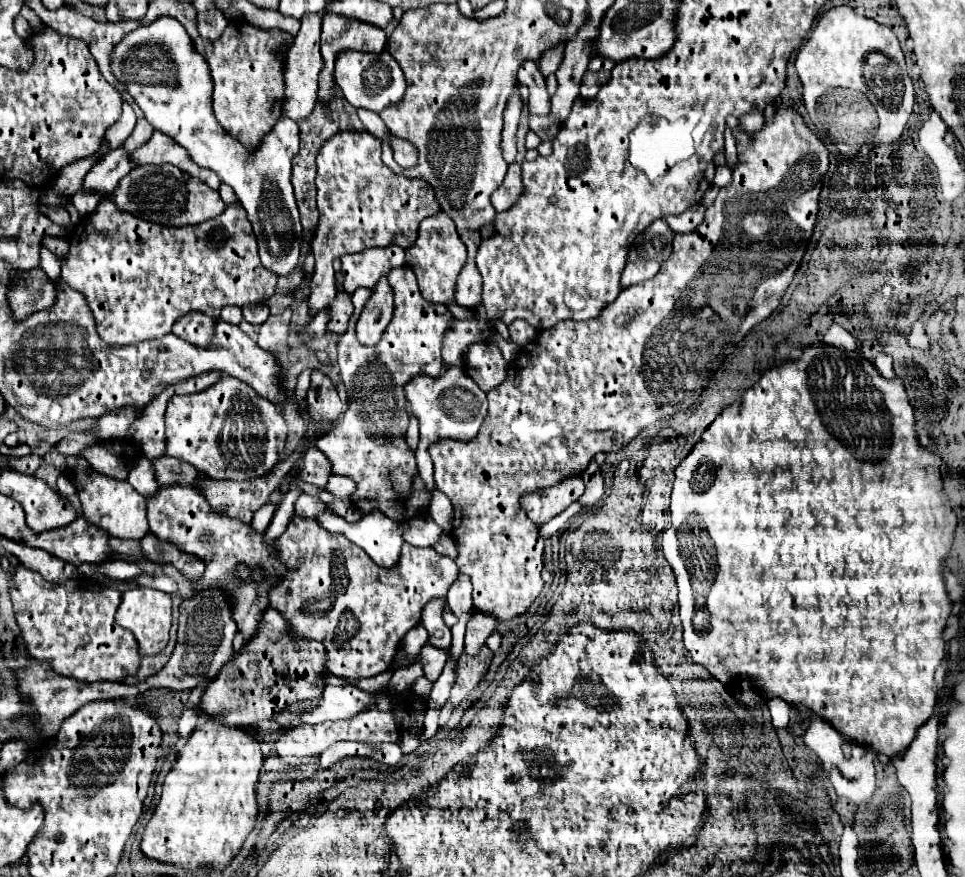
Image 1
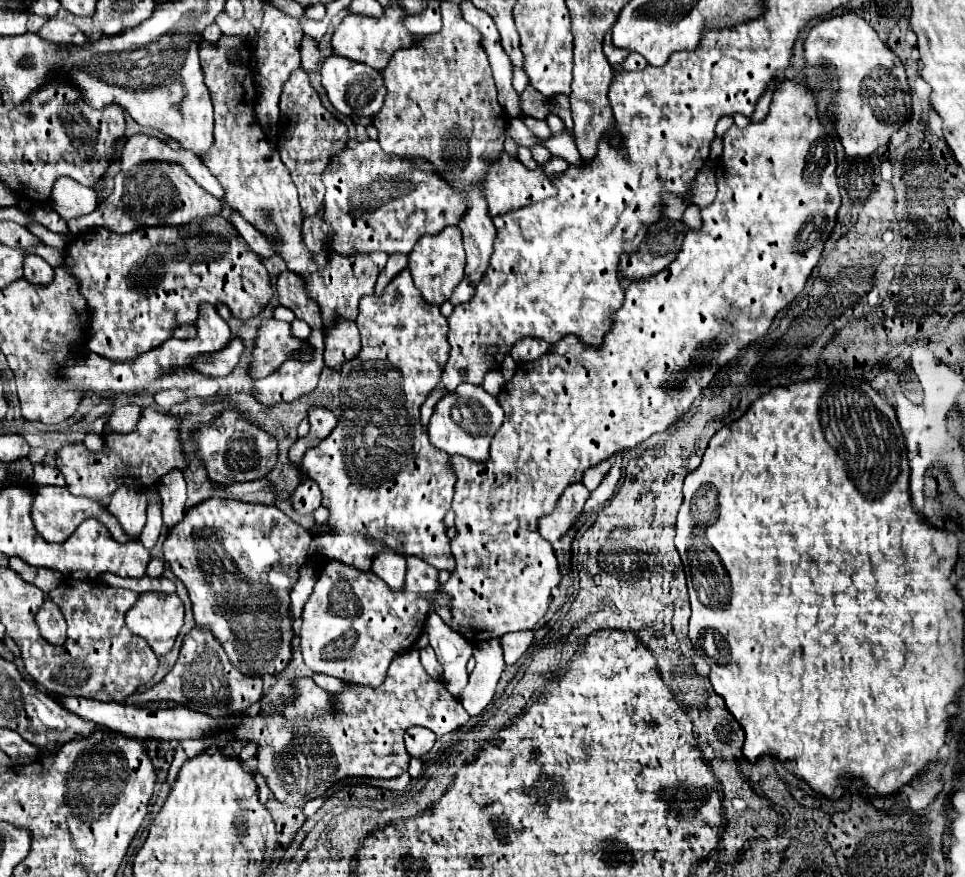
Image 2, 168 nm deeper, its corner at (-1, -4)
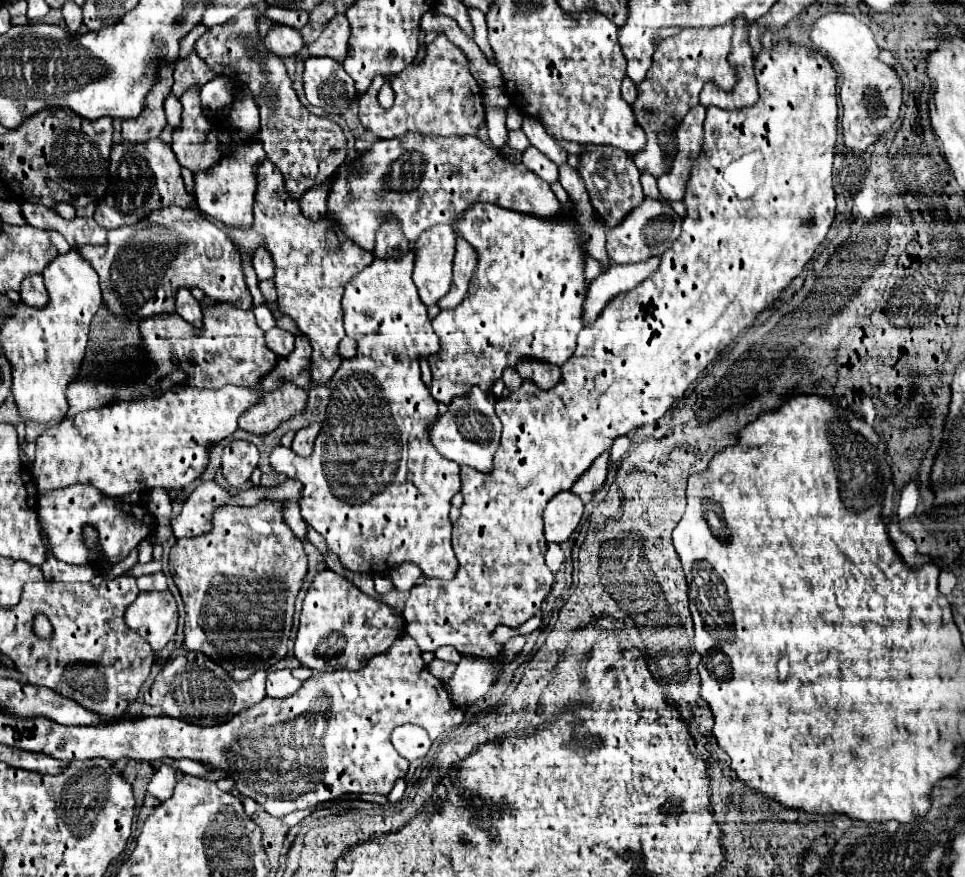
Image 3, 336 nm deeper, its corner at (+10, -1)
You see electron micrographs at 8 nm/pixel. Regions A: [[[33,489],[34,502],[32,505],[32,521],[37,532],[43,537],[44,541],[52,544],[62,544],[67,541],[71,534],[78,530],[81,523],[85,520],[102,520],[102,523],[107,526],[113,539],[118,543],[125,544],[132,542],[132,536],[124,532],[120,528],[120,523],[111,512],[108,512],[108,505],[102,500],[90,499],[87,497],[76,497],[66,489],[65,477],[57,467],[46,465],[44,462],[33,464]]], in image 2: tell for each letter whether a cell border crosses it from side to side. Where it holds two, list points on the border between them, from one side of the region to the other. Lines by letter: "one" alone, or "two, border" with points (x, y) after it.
A: two, border (35, 485), (58, 485), (65, 487)

